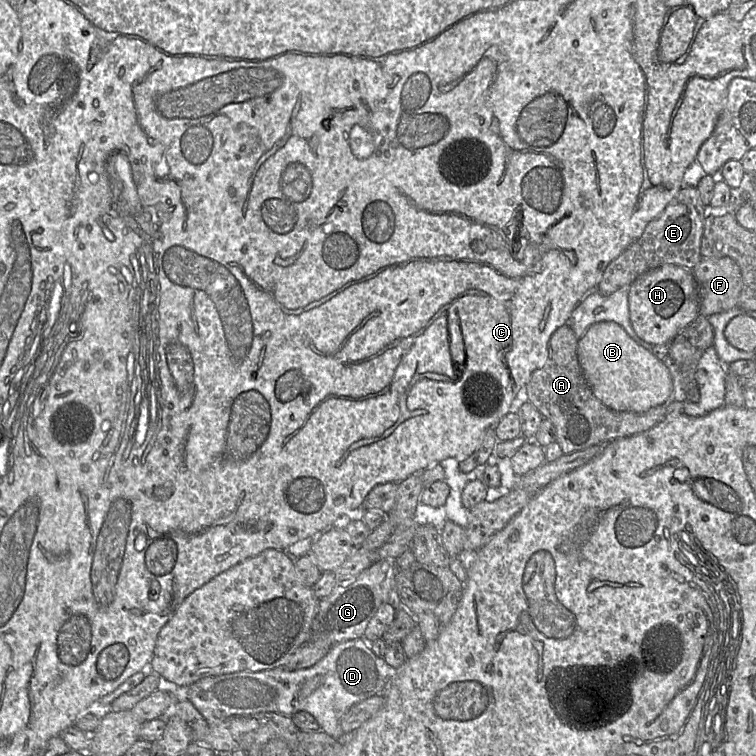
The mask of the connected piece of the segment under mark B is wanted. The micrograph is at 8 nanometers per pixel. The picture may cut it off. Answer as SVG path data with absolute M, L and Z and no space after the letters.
M603 321L591 325L578 341L577 354L584 377L593 394L612 410L643 413L672 399L674 386L669 369L652 352L638 345L615 322Z

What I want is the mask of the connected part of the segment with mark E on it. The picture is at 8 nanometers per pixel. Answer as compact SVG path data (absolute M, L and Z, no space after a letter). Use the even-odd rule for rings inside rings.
M682 186L662 213L651 220L641 237L606 267L597 290L604 296L629 288L643 274L665 264L682 266L688 270L701 260L700 247L704 229L705 207L696 187Z

